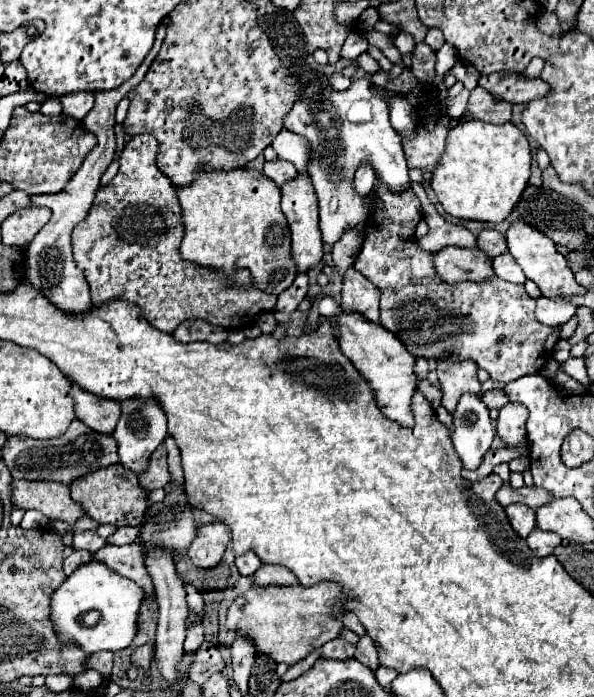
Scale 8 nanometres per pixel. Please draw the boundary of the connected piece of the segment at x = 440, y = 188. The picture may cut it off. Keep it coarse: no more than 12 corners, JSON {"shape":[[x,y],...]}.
{"shape":[[459,123],[429,185],[451,217],[501,223],[531,175],[513,123]]}

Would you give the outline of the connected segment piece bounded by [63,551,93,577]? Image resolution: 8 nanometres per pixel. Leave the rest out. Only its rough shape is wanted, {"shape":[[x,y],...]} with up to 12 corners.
{"shape":[[73,551],[63,561],[69,577],[79,565],[93,561],[89,551]]}

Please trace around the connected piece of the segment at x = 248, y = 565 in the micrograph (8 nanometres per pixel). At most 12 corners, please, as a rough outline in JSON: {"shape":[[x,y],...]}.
{"shape":[[253,551],[235,557],[241,575],[253,575],[261,561]]}

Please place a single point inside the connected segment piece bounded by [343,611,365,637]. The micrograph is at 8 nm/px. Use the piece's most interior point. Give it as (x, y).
(351, 621)

